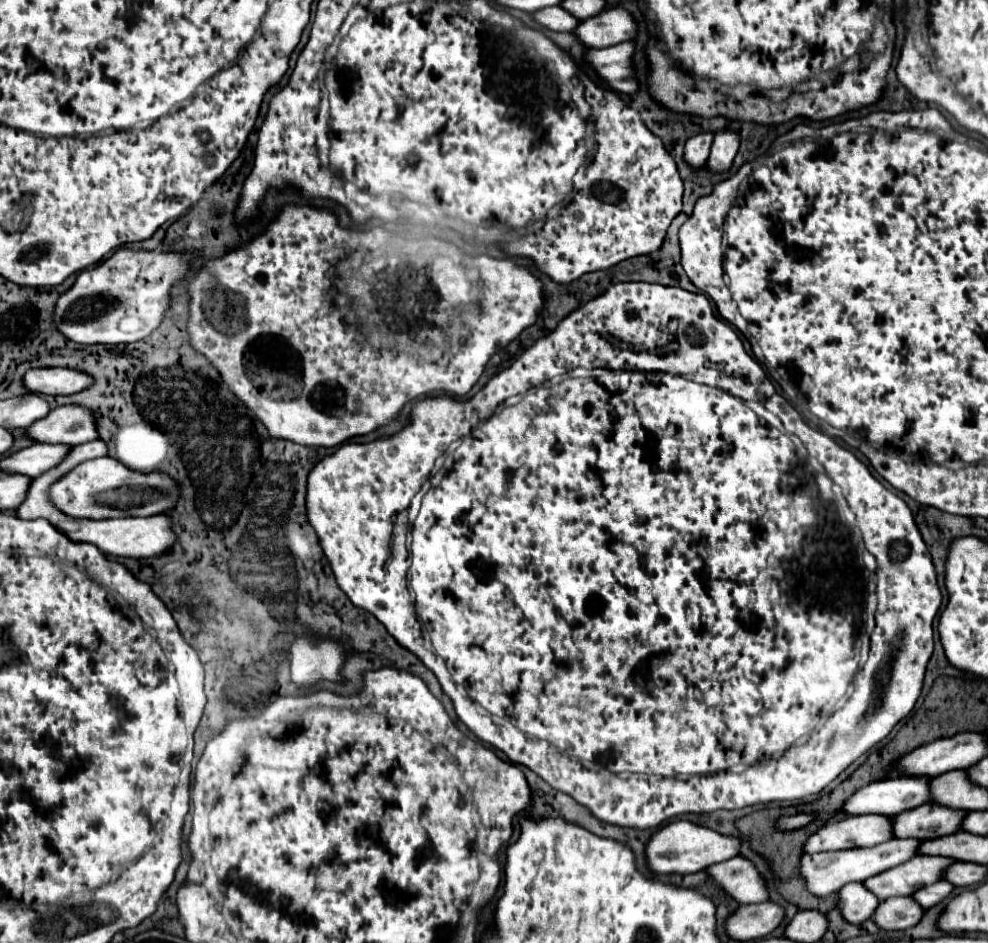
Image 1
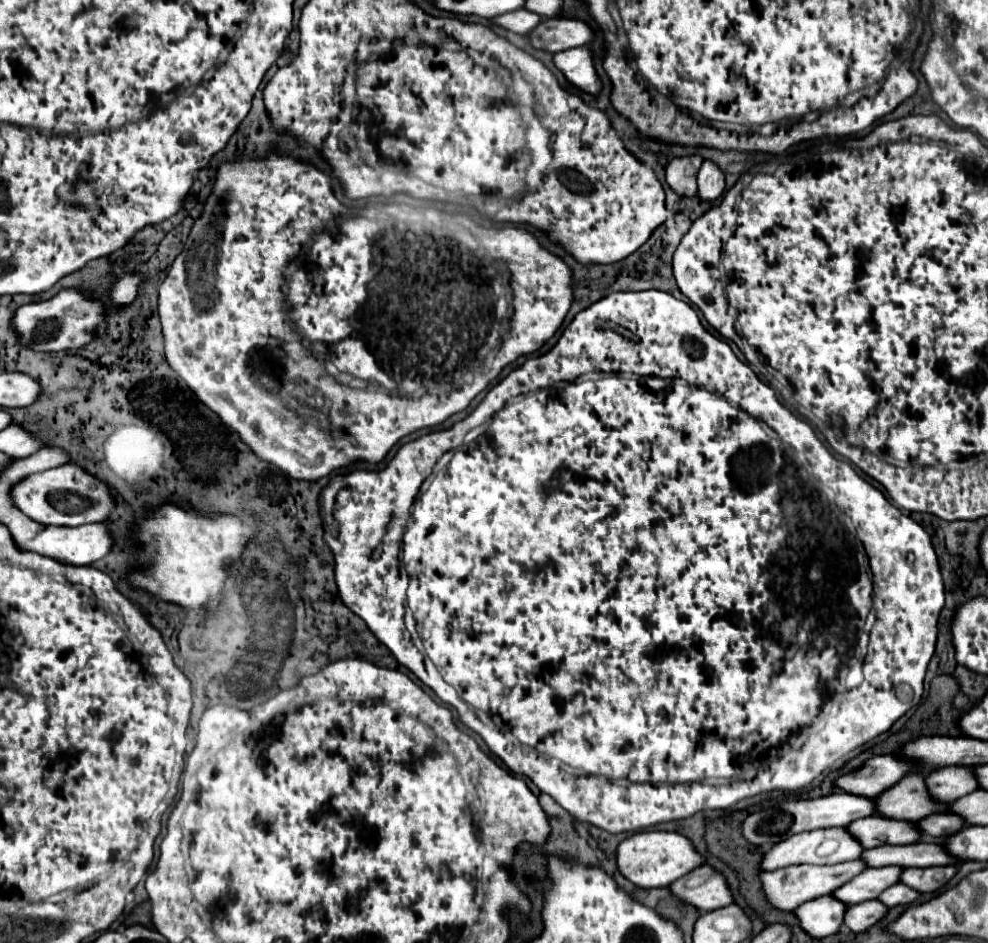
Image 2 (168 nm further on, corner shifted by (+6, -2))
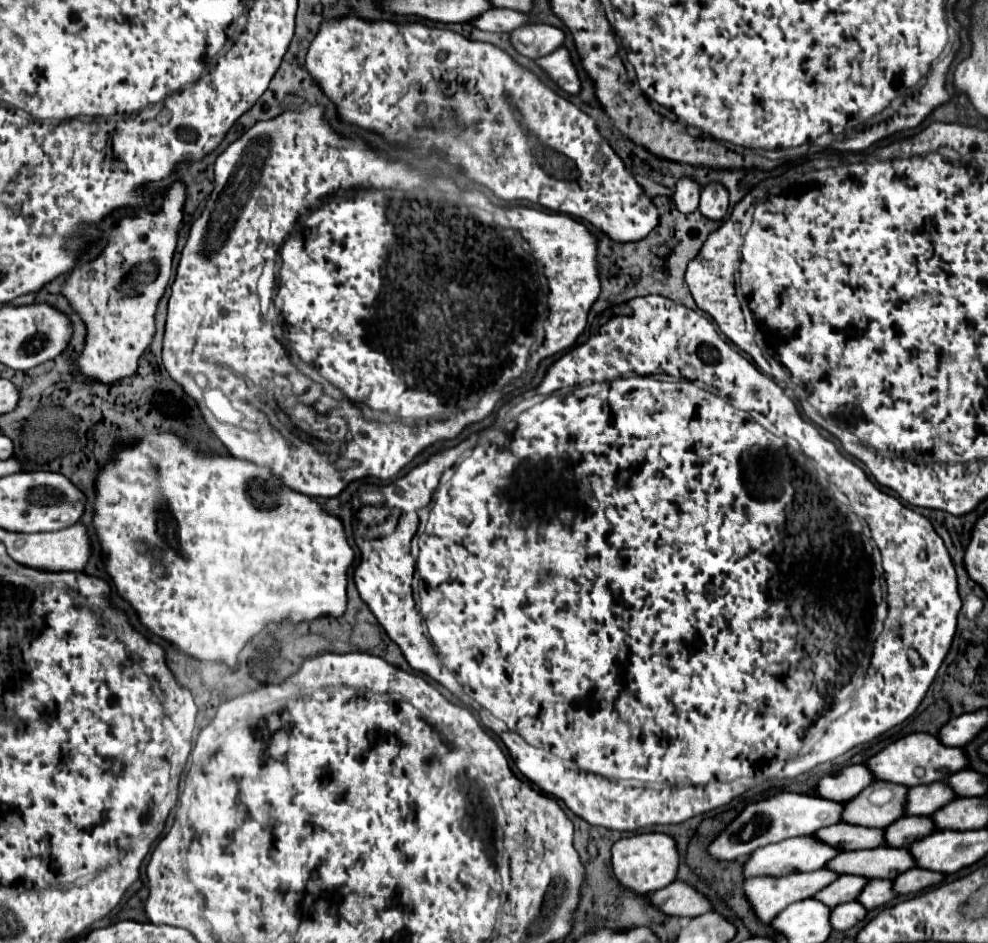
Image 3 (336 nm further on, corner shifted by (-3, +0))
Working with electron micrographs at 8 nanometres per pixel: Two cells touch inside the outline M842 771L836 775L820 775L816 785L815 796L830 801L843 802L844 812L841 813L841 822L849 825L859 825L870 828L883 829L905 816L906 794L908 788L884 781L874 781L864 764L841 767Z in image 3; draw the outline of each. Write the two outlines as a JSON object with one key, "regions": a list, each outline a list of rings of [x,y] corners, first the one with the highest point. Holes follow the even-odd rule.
{"regions":[[[[864,764],[847,767],[842,765],[841,769],[842,771],[836,775],[828,775],[828,777],[824,777],[823,774],[820,775],[815,787],[815,796],[846,803],[874,781]]],[[[873,781],[852,800],[843,803],[841,822],[883,829],[905,816],[908,788],[884,781]]]]}

